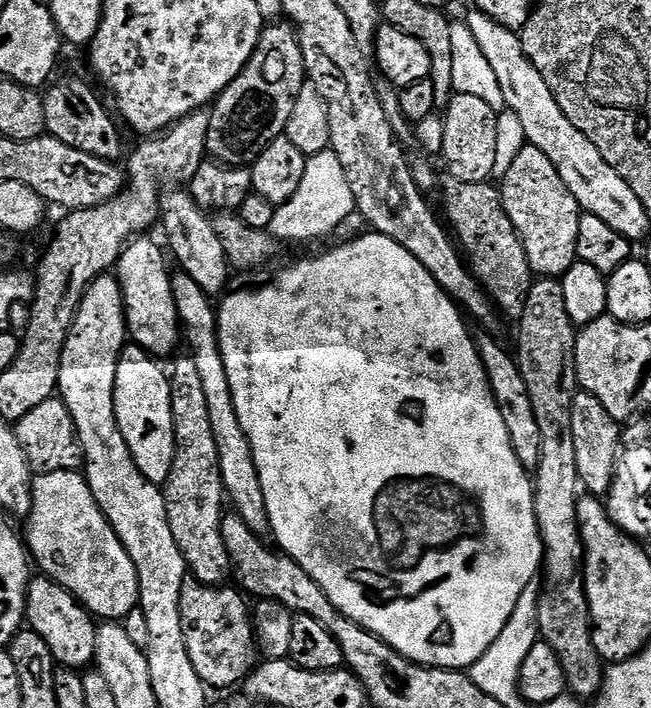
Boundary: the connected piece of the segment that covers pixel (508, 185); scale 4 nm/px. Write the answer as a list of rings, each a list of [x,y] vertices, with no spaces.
[[[527,143],[498,187],[502,206],[510,222],[514,222],[514,230],[520,235],[533,273],[540,278],[562,278],[577,261],[578,222],[582,209],[574,194],[566,190],[562,174],[554,170],[554,162],[550,162],[542,150]]]

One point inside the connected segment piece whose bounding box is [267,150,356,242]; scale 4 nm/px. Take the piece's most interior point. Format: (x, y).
(323, 200)

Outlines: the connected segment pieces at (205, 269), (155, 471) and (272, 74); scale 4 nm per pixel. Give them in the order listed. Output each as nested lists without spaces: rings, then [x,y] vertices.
[[[176,190],[180,192],[168,192],[165,191],[163,195],[160,197],[160,214],[162,217],[162,228],[164,224],[164,236],[168,239],[167,247],[170,249],[172,247],[172,252],[176,255],[176,260],[180,265],[178,265],[179,271],[184,272],[190,278],[194,278],[194,282],[198,282],[198,286],[202,286],[202,290],[207,294],[207,296],[213,298],[220,298],[225,295],[229,291],[230,285],[228,285],[228,272],[230,273],[230,265],[228,263],[228,259],[226,258],[226,250],[222,250],[222,242],[218,238],[218,234],[214,230],[214,226],[212,225],[212,220],[210,219],[209,213],[205,211],[205,209],[200,208],[198,206],[198,202],[194,202],[194,198],[192,197],[191,191],[188,190]]]
[[[129,343],[120,356],[120,365],[116,375],[116,393],[114,394],[114,410],[118,418],[118,426],[122,430],[122,438],[126,438],[126,446],[130,446],[130,454],[142,470],[142,474],[150,482],[163,486],[174,462],[176,453],[176,431],[170,419],[170,401],[167,391],[148,392],[148,363],[150,357],[143,348]]]
[[[288,22],[269,23],[260,36],[250,62],[241,70],[238,78],[234,78],[234,82],[230,82],[230,86],[226,86],[226,90],[221,92],[211,105],[208,156],[221,164],[228,164],[231,168],[251,166],[260,157],[262,149],[270,146],[274,138],[284,135],[286,122],[290,122],[294,102],[298,102],[298,94],[304,83],[306,83],[306,77],[302,46],[295,27]]]

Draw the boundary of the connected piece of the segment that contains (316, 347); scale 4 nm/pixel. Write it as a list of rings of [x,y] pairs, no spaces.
[[[369,231],[369,232],[368,232],[368,233],[367,233],[367,235],[368,235],[368,236],[360,236],[360,237],[358,237],[358,238],[357,238],[357,240],[352,240],[352,241],[350,241],[350,242],[349,242],[349,244],[340,244],[340,245],[338,245],[338,246],[337,246],[337,248],[332,248],[332,249],[330,249],[330,250],[329,250],[329,252],[324,252],[324,253],[322,253],[322,254],[321,254],[321,256],[312,256],[312,257],[310,257],[310,258],[309,258],[309,260],[300,260],[300,261],[298,261],[298,262],[297,262],[297,264],[292,264],[292,265],[290,265],[290,266],[289,266],[289,268],[284,268],[284,269],[282,269],[282,270],[281,270],[281,272],[280,272],[280,273],[278,273],[278,274],[277,274],[277,276],[276,276],[276,277],[274,277],[274,278],[273,278],[273,280],[272,280],[272,281],[270,281],[270,282],[269,282],[269,284],[264,284],[264,285],[262,285],[262,286],[261,286],[261,288],[244,288],[244,289],[242,289],[242,290],[241,290],[241,292],[235,292],[235,290],[232,290],[232,291],[229,291],[229,292],[228,292],[228,293],[227,293],[227,295],[225,295],[225,296],[224,296],[224,297],[223,297],[223,299],[221,299],[221,300],[220,300],[220,301],[219,301],[219,304],[218,304],[218,319],[219,319],[219,321],[220,321],[220,349],[221,349],[221,350],[222,350],[222,358],[223,358],[223,359],[224,359],[224,365],[225,365],[225,366],[226,366],[226,374],[227,374],[227,375],[228,375],[228,377],[229,377],[229,378],[230,378],[230,390],[231,390],[231,391],[232,391],[232,397],[233,397],[233,398],[234,398],[234,406],[235,406],[235,407],[236,407],[236,409],[237,409],[237,410],[238,410],[238,422],[242,422],[242,430],[246,430],[246,438],[250,438],[250,446],[251,446],[251,447],[252,447],[252,449],[253,449],[253,450],[254,450],[254,466],[258,466],[258,474],[259,474],[259,475],[260,475],[260,477],[261,477],[261,478],[262,478],[262,494],[266,494],[266,510],[267,510],[267,511],[268,511],[268,513],[269,513],[269,514],[270,514],[270,526],[271,526],[271,527],[272,527],[272,536],[273,536],[273,537],[274,537],[274,540],[277,540],[277,542],[278,542],[278,543],[280,543],[280,544],[277,544],[277,545],[278,545],[278,548],[279,548],[279,551],[281,551],[281,552],[283,552],[283,553],[284,553],[284,555],[285,555],[285,556],[289,556],[289,557],[290,557],[290,558],[291,558],[291,560],[293,560],[293,561],[294,561],[294,563],[295,563],[295,564],[297,564],[297,565],[298,565],[298,566],[302,566],[302,570],[306,570],[306,574],[307,574],[307,575],[308,575],[308,576],[309,576],[309,577],[310,577],[310,578],[314,578],[314,582],[318,582],[318,586],[322,586],[322,590],[323,590],[323,591],[324,591],[324,593],[325,593],[325,594],[326,594],[326,598],[330,598],[330,602],[334,602],[334,606],[335,606],[335,607],[336,607],[336,608],[337,608],[337,610],[338,610],[338,611],[339,611],[339,612],[341,612],[341,613],[342,613],[342,614],[346,614],[346,618],[350,618],[350,619],[351,619],[351,620],[353,620],[353,621],[354,621],[354,622],[358,622],[358,623],[359,623],[359,624],[361,624],[361,625],[362,625],[362,626],[363,626],[363,627],[364,627],[364,628],[365,628],[365,629],[366,629],[366,630],[370,630],[370,631],[371,631],[371,632],[372,632],[372,633],[374,633],[374,634],[375,634],[375,635],[376,635],[376,636],[377,636],[377,637],[378,637],[378,638],[382,638],[382,639],[383,639],[383,640],[385,640],[385,642],[386,642],[386,643],[388,643],[388,644],[389,644],[389,645],[390,645],[390,647],[392,647],[392,648],[393,648],[393,649],[394,649],[394,650],[395,650],[395,652],[401,652],[401,654],[402,654],[402,655],[404,655],[404,656],[405,656],[405,658],[407,658],[407,660],[413,660],[413,662],[414,662],[414,663],[416,663],[416,664],[425,664],[425,666],[426,666],[426,667],[428,667],[428,668],[455,668],[455,669],[457,669],[457,670],[468,670],[468,669],[471,669],[471,667],[472,667],[472,664],[473,664],[473,663],[474,663],[474,662],[478,662],[478,658],[482,658],[482,654],[486,654],[486,650],[490,650],[490,646],[491,646],[491,645],[492,645],[492,643],[493,643],[493,642],[494,642],[494,638],[498,638],[498,634],[502,634],[502,626],[506,626],[506,622],[510,622],[510,614],[514,614],[514,606],[518,606],[518,598],[519,598],[519,597],[520,597],[520,595],[521,595],[521,594],[522,594],[522,590],[526,590],[526,586],[527,586],[527,585],[528,585],[528,584],[530,584],[530,583],[533,583],[533,581],[535,581],[535,580],[536,580],[536,579],[537,579],[537,577],[536,577],[536,572],[537,572],[537,576],[538,576],[538,573],[539,573],[539,572],[540,572],[540,571],[541,571],[541,568],[542,568],[542,565],[543,565],[543,562],[544,562],[544,547],[543,547],[543,546],[542,546],[542,538],[541,538],[541,537],[540,537],[540,531],[539,531],[539,530],[538,530],[538,522],[537,522],[537,521],[536,521],[536,515],[535,515],[535,514],[534,514],[534,494],[533,494],[533,493],[532,493],[532,489],[533,489],[533,487],[534,487],[534,480],[533,480],[533,477],[532,477],[532,476],[531,476],[531,475],[530,475],[530,474],[529,474],[529,472],[527,472],[527,470],[525,470],[525,469],[524,469],[524,467],[523,467],[523,466],[522,466],[522,462],[518,462],[518,454],[514,454],[514,446],[510,446],[510,434],[509,434],[509,433],[508,433],[508,431],[507,431],[507,430],[506,430],[506,422],[502,422],[502,414],[501,414],[501,413],[500,413],[500,412],[499,412],[499,411],[498,411],[498,406],[497,406],[497,405],[496,405],[496,399],[495,399],[495,398],[494,398],[494,394],[493,394],[493,393],[492,393],[492,387],[491,387],[491,386],[490,386],[490,382],[489,382],[489,381],[488,381],[488,375],[487,375],[487,374],[486,374],[486,370],[485,370],[485,369],[484,369],[484,367],[483,367],[483,366],[482,366],[482,362],[481,362],[481,361],[480,361],[480,352],[479,352],[479,351],[478,351],[478,350],[477,350],[477,348],[476,348],[476,342],[475,342],[475,339],[474,339],[474,336],[473,336],[473,333],[471,333],[471,334],[470,334],[470,333],[468,333],[468,328],[467,328],[467,326],[466,326],[466,325],[464,325],[464,320],[465,320],[465,317],[464,317],[464,316],[463,316],[463,315],[462,315],[462,312],[461,312],[461,309],[460,309],[460,308],[459,308],[459,307],[458,307],[458,305],[457,305],[457,303],[456,303],[456,301],[455,301],[455,300],[453,300],[453,299],[452,299],[452,297],[451,297],[451,296],[448,296],[448,295],[447,295],[447,294],[445,294],[445,293],[444,293],[444,291],[443,291],[443,290],[441,290],[441,289],[440,289],[440,284],[439,284],[439,282],[438,282],[438,281],[436,281],[436,279],[435,279],[435,278],[434,278],[434,277],[433,277],[433,276],[432,276],[432,275],[430,275],[430,273],[428,273],[428,271],[427,271],[427,270],[426,270],[426,266],[422,266],[422,262],[418,262],[418,258],[414,258],[414,254],[410,254],[410,250],[406,250],[406,249],[405,249],[405,248],[403,248],[403,247],[402,247],[402,246],[398,246],[398,242],[394,242],[394,241],[393,241],[393,240],[391,240],[391,239],[390,239],[390,238],[386,238],[386,237],[385,237],[385,236],[381,236],[381,235],[380,235],[380,233],[379,233],[379,232],[374,232],[374,231]]]

